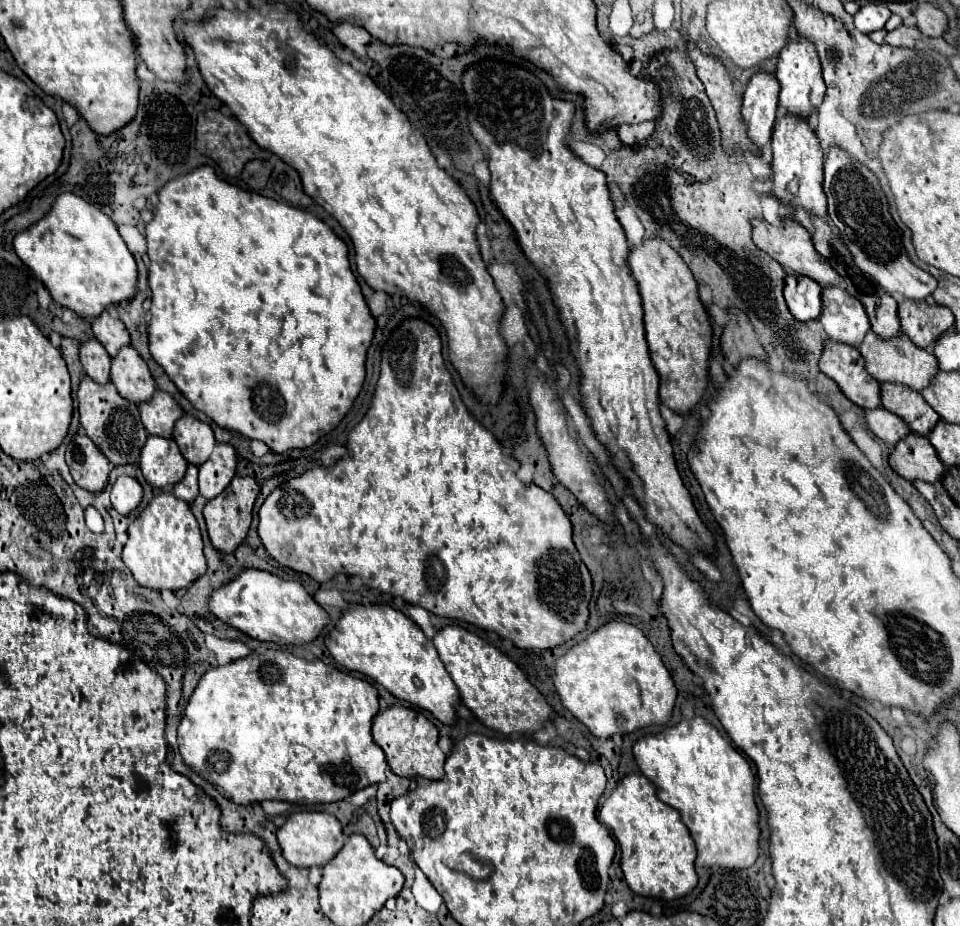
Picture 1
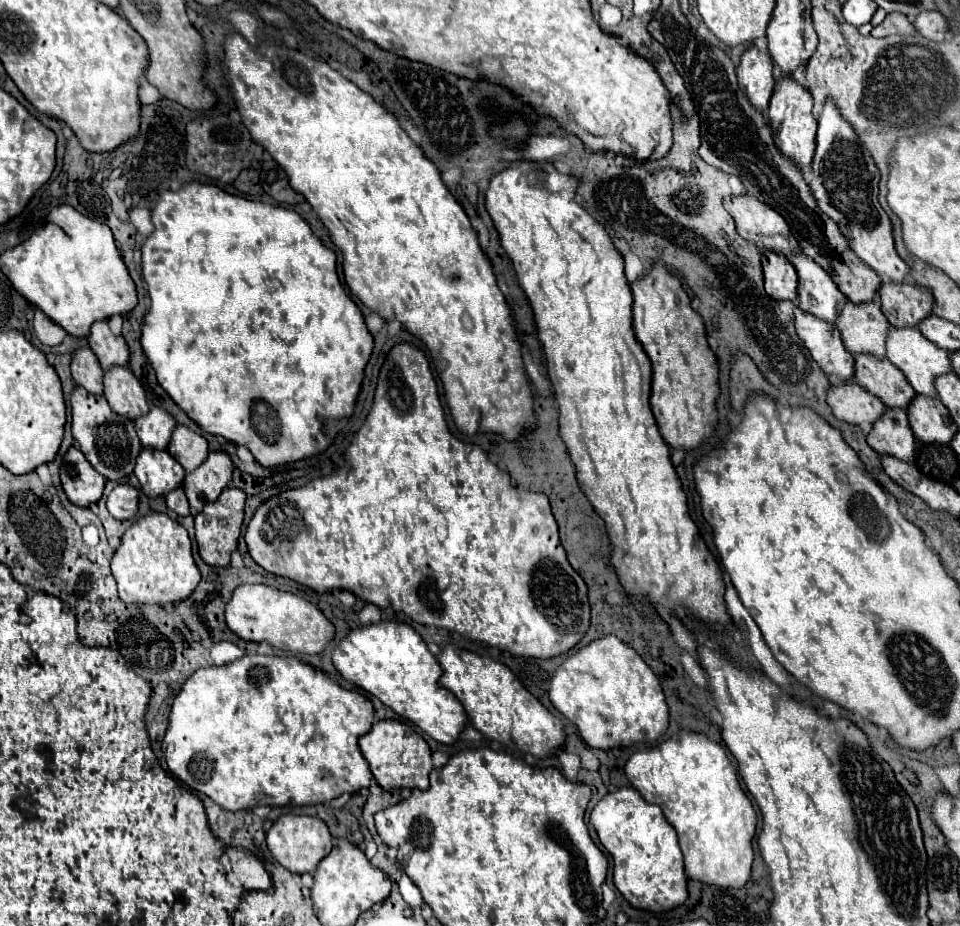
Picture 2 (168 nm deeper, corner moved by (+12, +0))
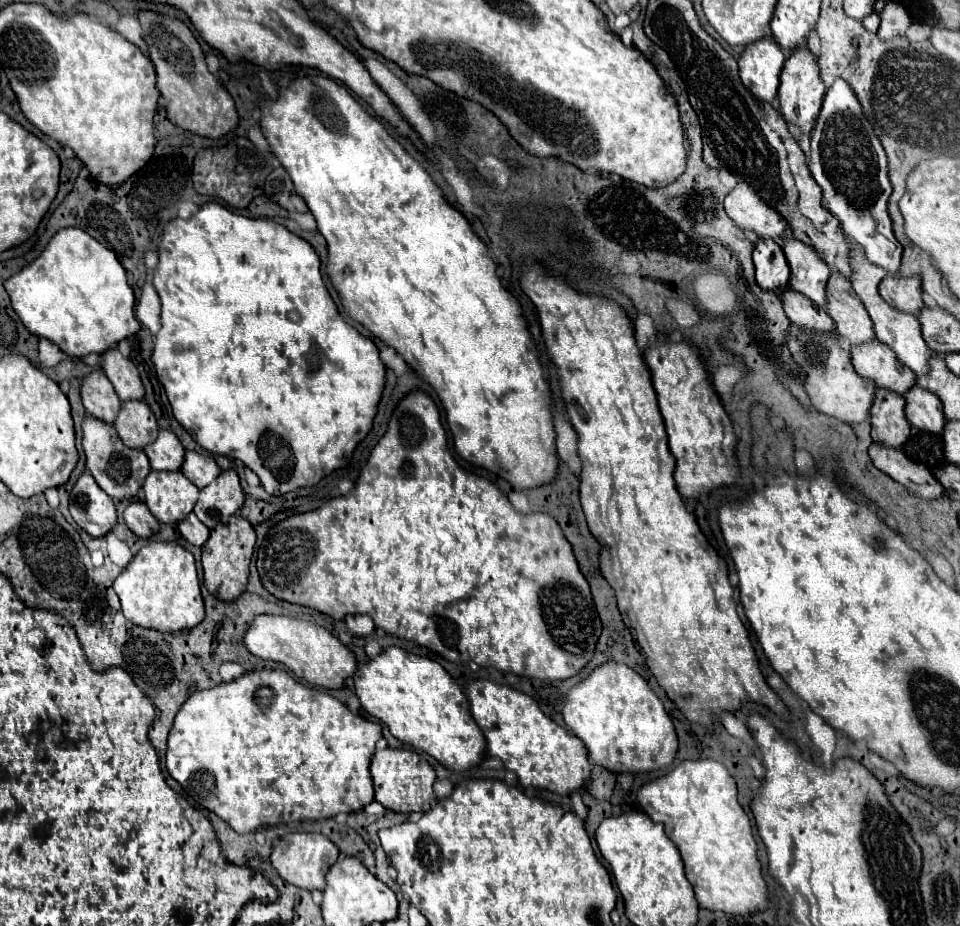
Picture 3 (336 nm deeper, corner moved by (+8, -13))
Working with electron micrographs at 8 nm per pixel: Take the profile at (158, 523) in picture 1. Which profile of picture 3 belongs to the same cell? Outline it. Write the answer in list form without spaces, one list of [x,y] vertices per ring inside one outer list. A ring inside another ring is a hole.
[[[174,541],[146,543],[128,563],[128,567],[116,577],[114,591],[122,601],[126,619],[140,627],[178,631],[192,629],[196,623],[200,623],[200,619],[204,619],[204,601],[194,567],[194,555]]]

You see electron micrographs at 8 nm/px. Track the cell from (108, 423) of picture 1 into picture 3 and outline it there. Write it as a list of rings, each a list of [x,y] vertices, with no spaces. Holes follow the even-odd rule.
[[[86,415],[82,421],[82,447],[86,453],[86,467],[92,473],[92,477],[96,479],[96,483],[112,497],[112,499],[132,499],[134,495],[138,495],[142,481],[146,479],[148,471],[150,471],[150,463],[148,457],[142,449],[130,449],[126,447],[120,437],[118,431],[114,429],[114,425],[104,423],[92,415]]]

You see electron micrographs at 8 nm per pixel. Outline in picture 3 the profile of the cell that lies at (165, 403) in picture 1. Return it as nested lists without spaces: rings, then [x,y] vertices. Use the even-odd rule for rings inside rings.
[[[160,429],[156,441],[146,445],[144,453],[150,459],[152,469],[156,471],[176,471],[184,461],[184,447],[168,429]]]

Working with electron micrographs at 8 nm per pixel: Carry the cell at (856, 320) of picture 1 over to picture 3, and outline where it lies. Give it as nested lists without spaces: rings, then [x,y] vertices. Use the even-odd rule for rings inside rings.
[[[788,239],[788,243],[782,249],[792,271],[790,287],[826,311],[826,283],[830,277],[828,265],[822,259],[818,259],[816,251],[810,251],[810,247],[800,241]]]

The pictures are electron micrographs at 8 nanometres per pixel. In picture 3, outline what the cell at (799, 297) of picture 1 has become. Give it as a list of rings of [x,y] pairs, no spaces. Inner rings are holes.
[[[760,239],[754,247],[754,265],[756,265],[756,283],[764,291],[786,291],[790,279],[790,267],[784,259],[784,251],[776,243]]]

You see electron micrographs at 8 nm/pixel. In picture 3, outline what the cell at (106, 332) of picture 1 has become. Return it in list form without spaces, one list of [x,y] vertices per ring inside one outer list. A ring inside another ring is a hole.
[[[116,347],[106,349],[102,353],[102,371],[110,379],[122,401],[144,397],[144,387],[136,365],[130,357],[124,357]]]

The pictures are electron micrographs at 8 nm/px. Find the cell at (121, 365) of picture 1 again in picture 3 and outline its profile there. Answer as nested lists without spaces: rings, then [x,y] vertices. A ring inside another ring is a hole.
[[[124,401],[114,421],[114,427],[124,445],[136,449],[152,443],[158,433],[156,417],[144,401]]]

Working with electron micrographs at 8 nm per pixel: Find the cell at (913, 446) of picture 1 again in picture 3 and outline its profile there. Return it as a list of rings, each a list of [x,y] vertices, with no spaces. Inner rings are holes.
[[[876,389],[876,399],[870,411],[874,443],[900,449],[910,439],[910,423],[906,421],[904,405],[904,397]]]

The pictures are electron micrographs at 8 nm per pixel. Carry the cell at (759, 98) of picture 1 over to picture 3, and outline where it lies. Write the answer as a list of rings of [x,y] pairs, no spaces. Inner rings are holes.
[[[770,37],[760,39],[760,43],[752,43],[746,47],[742,57],[738,59],[740,79],[750,93],[762,101],[772,103],[778,91],[778,79],[784,65],[784,55]]]

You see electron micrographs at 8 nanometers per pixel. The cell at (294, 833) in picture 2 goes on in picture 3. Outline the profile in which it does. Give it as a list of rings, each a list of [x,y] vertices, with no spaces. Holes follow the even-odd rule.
[[[288,833],[280,839],[280,843],[272,849],[272,855],[270,855],[270,861],[274,865],[274,869],[278,871],[278,875],[290,883],[290,885],[296,885],[300,889],[324,889],[324,875],[326,871],[336,863],[340,851],[338,847],[326,839],[324,835],[320,833]]]

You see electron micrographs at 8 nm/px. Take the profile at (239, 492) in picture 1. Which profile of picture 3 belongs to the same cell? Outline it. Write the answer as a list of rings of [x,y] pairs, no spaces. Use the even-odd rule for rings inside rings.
[[[230,515],[228,523],[218,523],[210,531],[208,541],[202,545],[202,567],[204,567],[204,585],[212,595],[224,601],[232,601],[242,591],[246,591],[254,543],[256,543],[254,529],[242,515]]]

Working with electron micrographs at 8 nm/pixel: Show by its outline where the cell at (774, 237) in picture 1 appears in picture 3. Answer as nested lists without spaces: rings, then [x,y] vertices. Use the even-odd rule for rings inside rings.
[[[740,183],[726,199],[724,209],[734,225],[742,231],[752,231],[758,239],[772,239],[778,245],[784,245],[786,223],[772,211],[766,203],[760,203],[760,197]]]

